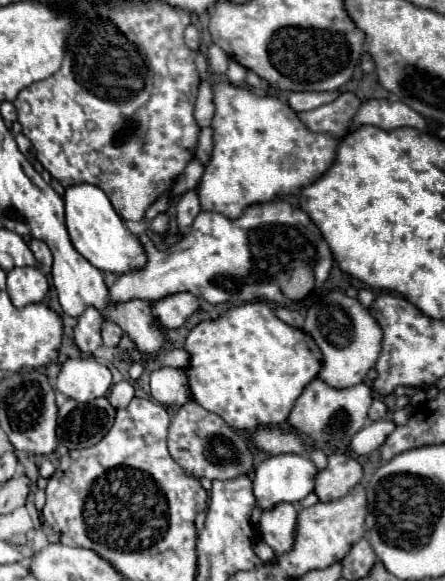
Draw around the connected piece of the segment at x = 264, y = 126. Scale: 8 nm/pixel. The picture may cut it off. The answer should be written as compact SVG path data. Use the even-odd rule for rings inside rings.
M228 81L216 83L212 95L216 107L210 125L214 147L198 183L202 211L222 213L234 221L254 203L274 201L278 195L298 195L336 161L340 139L310 131L278 97L260 97Z

